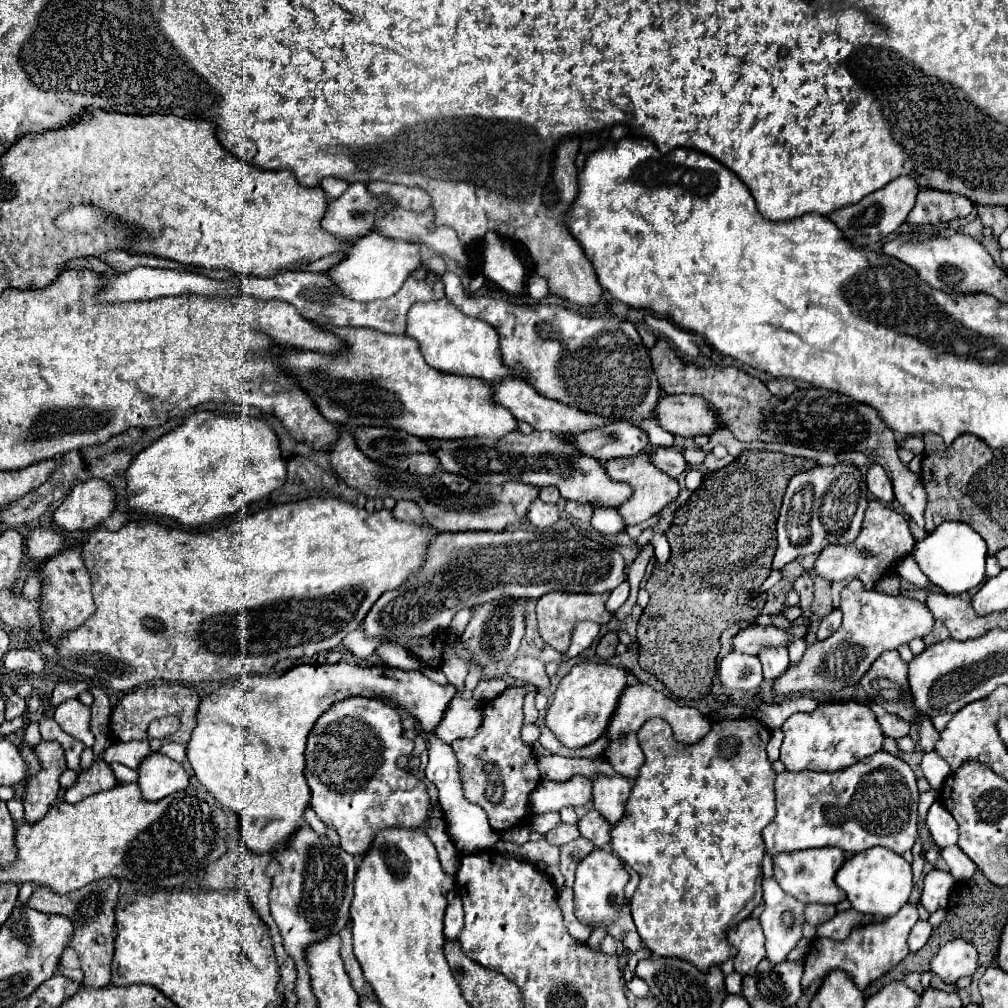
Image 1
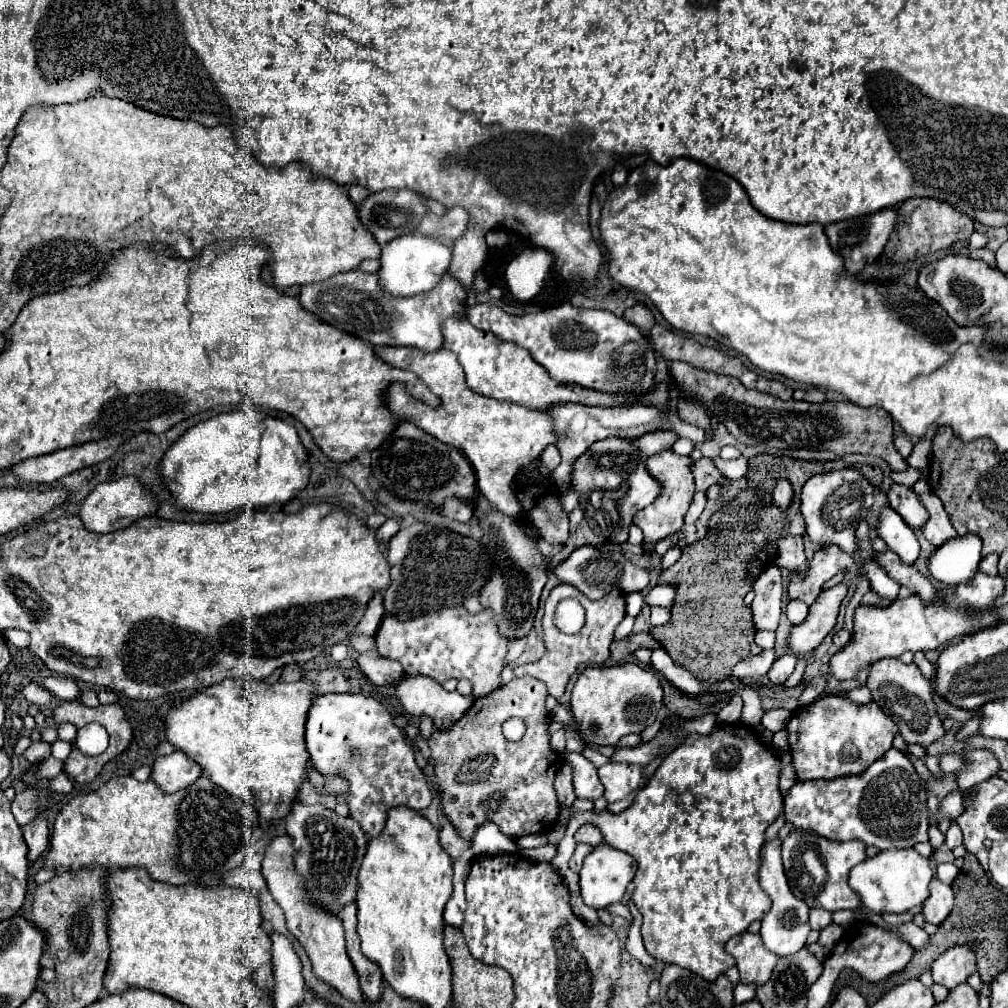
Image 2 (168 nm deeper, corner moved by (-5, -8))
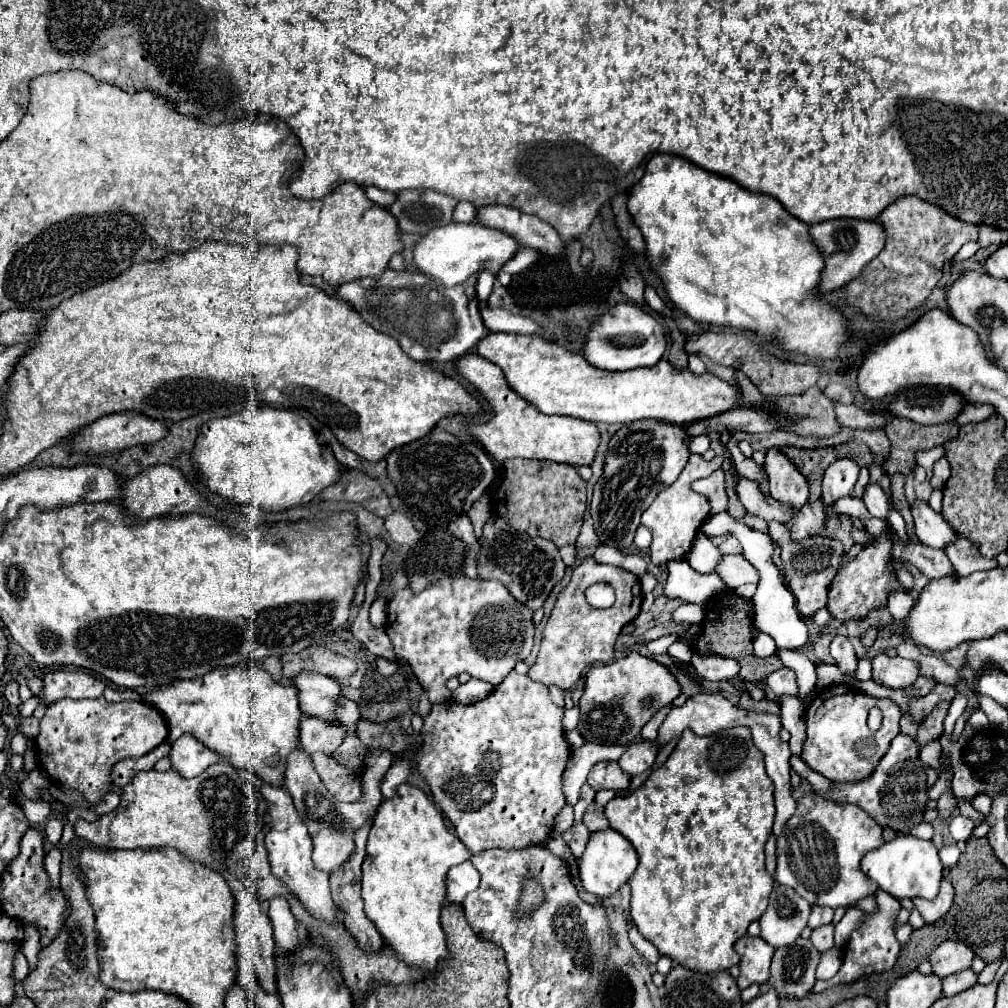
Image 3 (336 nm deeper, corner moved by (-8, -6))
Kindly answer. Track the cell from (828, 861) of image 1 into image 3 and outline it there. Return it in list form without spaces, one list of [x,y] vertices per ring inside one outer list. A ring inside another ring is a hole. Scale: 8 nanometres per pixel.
[[[810,793],[798,799],[796,813],[786,821],[782,835],[776,837],[778,867],[774,879],[780,885],[792,887],[810,905],[824,905],[832,909],[848,907],[878,889],[870,877],[864,877],[860,861],[868,851],[880,847],[882,843],[882,827],[876,825],[876,819],[860,807],[836,803]],[[824,835],[830,845],[824,845]]]

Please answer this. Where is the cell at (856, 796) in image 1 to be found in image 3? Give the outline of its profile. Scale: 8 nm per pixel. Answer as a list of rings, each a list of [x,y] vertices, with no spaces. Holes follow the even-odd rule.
[[[898,733],[892,739],[886,757],[882,757],[882,761],[876,767],[876,771],[872,773],[872,777],[858,781],[858,783],[838,783],[832,789],[830,797],[838,803],[846,801],[846,803],[862,807],[882,827],[892,827],[904,835],[910,833],[910,829],[922,821],[922,813],[926,809],[926,799],[928,799],[926,769],[918,757],[918,751],[920,751],[920,747],[916,745],[916,741],[910,735]]]

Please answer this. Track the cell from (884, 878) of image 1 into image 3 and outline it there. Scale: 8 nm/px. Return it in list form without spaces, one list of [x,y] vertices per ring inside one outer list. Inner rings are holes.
[[[900,835],[878,849],[872,849],[862,859],[862,871],[878,883],[880,889],[888,891],[896,899],[934,899],[942,881],[942,863],[938,849],[932,841],[918,839],[914,835]]]

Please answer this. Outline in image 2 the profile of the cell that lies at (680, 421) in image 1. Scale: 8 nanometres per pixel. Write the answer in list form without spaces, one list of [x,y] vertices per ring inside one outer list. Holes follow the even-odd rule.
[[[561,403],[561,407],[553,407],[553,411],[547,411],[547,415],[553,419],[553,427],[557,431],[557,449],[561,453],[561,465],[553,471],[553,481],[561,491],[569,489],[569,463],[583,455],[591,443],[607,437],[635,439],[647,435],[649,431],[663,431],[663,423],[667,419],[667,415],[663,415],[657,407],[641,403],[633,403],[627,407],[577,407],[573,403]]]

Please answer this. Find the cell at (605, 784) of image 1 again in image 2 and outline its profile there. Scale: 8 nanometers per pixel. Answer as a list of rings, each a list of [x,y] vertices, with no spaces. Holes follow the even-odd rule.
[[[607,763],[597,773],[599,773],[599,779],[605,787],[603,797],[607,799],[607,803],[621,801],[629,793],[637,791],[641,777],[643,777],[643,769],[639,765],[627,765],[627,763],[625,765]]]

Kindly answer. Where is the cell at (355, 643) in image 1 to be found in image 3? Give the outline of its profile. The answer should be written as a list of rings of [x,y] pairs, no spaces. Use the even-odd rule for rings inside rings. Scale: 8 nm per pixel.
[[[454,575],[444,577],[432,585],[428,585],[420,593],[412,593],[412,589],[406,585],[404,589],[396,591],[388,601],[388,621],[386,631],[392,641],[394,653],[412,665],[420,685],[426,689],[430,703],[444,703],[446,701],[446,681],[450,677],[456,677],[460,673],[470,673],[476,679],[488,681],[498,685],[504,681],[504,677],[514,669],[518,661],[524,661],[534,645],[534,621],[532,611],[520,601],[516,601],[502,581],[482,581],[482,579],[470,579],[466,575]],[[454,581],[454,585],[452,585]],[[472,643],[482,643],[484,651]]]

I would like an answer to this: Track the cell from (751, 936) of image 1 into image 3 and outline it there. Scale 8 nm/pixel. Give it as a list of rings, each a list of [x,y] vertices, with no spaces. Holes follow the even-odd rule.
[[[744,935],[734,945],[740,959],[740,977],[738,987],[746,989],[752,983],[766,983],[770,977],[770,961],[774,955],[774,947],[768,945],[762,937],[750,937]]]

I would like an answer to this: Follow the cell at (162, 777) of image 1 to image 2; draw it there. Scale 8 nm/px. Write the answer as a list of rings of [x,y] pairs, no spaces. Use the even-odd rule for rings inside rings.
[[[175,751],[171,755],[155,759],[151,779],[165,795],[171,795],[193,785],[193,781],[197,781],[201,773],[201,767],[193,763],[183,751]]]

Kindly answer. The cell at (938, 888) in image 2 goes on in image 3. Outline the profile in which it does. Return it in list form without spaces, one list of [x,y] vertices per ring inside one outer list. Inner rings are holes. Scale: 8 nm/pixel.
[[[944,879],[942,885],[940,885],[940,893],[936,895],[936,899],[932,901],[926,901],[926,899],[916,899],[914,901],[914,907],[920,911],[922,919],[926,923],[934,923],[938,921],[944,913],[948,913],[950,905],[952,905],[952,899],[954,899],[954,889],[952,885]]]

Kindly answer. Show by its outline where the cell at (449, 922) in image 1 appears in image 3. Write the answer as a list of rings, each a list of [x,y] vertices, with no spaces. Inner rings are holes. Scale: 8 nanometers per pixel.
[[[464,861],[448,871],[446,899],[450,903],[462,903],[464,897],[480,885],[480,873],[470,861]]]

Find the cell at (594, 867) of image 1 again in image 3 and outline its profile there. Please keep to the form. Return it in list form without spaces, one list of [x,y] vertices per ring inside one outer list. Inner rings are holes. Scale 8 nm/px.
[[[608,827],[608,829],[602,829],[600,833],[590,835],[586,851],[578,859],[578,865],[580,865],[580,877],[582,877],[586,891],[604,899],[604,897],[614,895],[630,879],[630,875],[638,867],[638,855],[636,855],[636,849],[632,847],[632,843],[624,835],[620,835],[616,829],[612,831]]]

